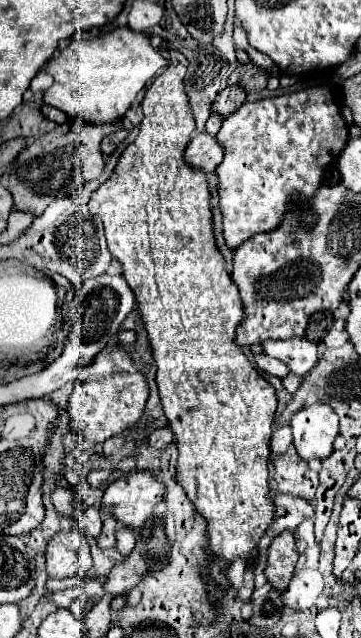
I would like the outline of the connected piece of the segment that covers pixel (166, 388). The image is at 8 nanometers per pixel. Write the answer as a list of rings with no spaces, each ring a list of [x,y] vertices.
[[[172,51],[170,63],[166,67],[164,73],[160,73],[150,89],[146,89],[144,93],[144,101],[142,101],[142,111],[144,111],[144,119],[138,131],[138,137],[132,145],[128,145],[124,149],[124,153],[118,159],[118,165],[114,167],[112,175],[108,181],[104,181],[90,197],[88,209],[90,213],[94,213],[96,217],[102,219],[104,223],[104,233],[106,233],[106,241],[108,241],[108,249],[112,253],[112,257],[116,257],[122,265],[124,265],[124,279],[128,281],[130,289],[136,295],[136,303],[144,321],[144,327],[148,331],[150,337],[150,345],[154,351],[154,359],[158,365],[158,373],[156,373],[156,383],[158,383],[158,391],[160,391],[160,399],[162,399],[162,407],[164,413],[168,417],[170,429],[174,433],[176,439],[176,447],[178,447],[178,461],[176,461],[176,481],[184,487],[188,499],[194,503],[196,511],[202,515],[202,519],[206,519],[206,535],[208,535],[208,549],[212,551],[212,561],[210,565],[200,569],[202,581],[206,583],[208,589],[208,601],[212,607],[220,607],[220,601],[224,599],[224,587],[222,581],[226,579],[226,569],[236,561],[242,559],[248,567],[256,565],[258,555],[260,555],[260,547],[258,541],[264,537],[264,533],[268,531],[272,519],[274,519],[274,503],[270,499],[270,429],[272,429],[272,421],[274,421],[274,413],[276,413],[276,391],[274,387],[260,375],[260,371],[248,361],[248,357],[242,353],[242,349],[234,343],[234,335],[238,329],[238,323],[246,317],[244,315],[244,307],[242,307],[242,299],[238,295],[238,287],[232,281],[232,277],[226,273],[226,261],[224,255],[220,253],[220,249],[216,247],[216,239],[214,239],[214,227],[212,227],[212,205],[210,205],[210,185],[208,185],[208,173],[202,169],[194,169],[184,161],[184,149],[190,143],[190,135],[196,127],[194,123],[194,113],[190,111],[190,103],[186,99],[186,91],[184,91],[184,75],[188,69],[188,59],[180,53],[180,51]]]

